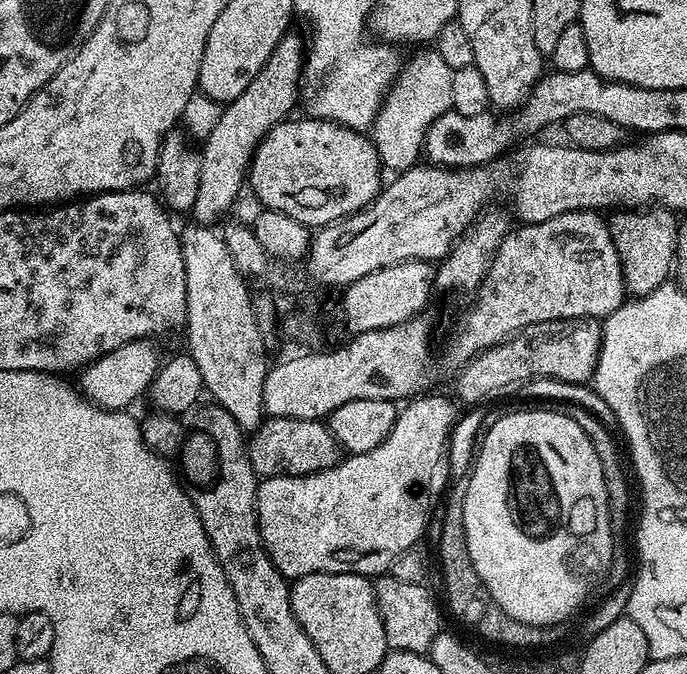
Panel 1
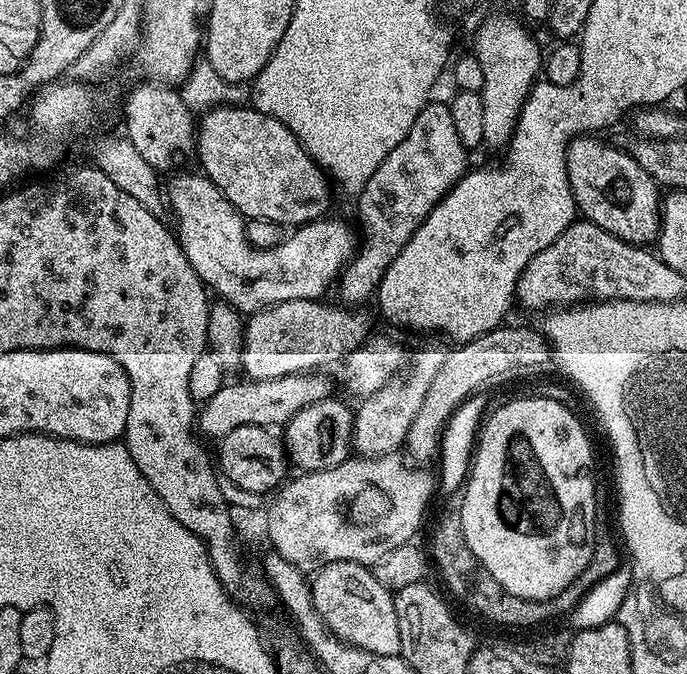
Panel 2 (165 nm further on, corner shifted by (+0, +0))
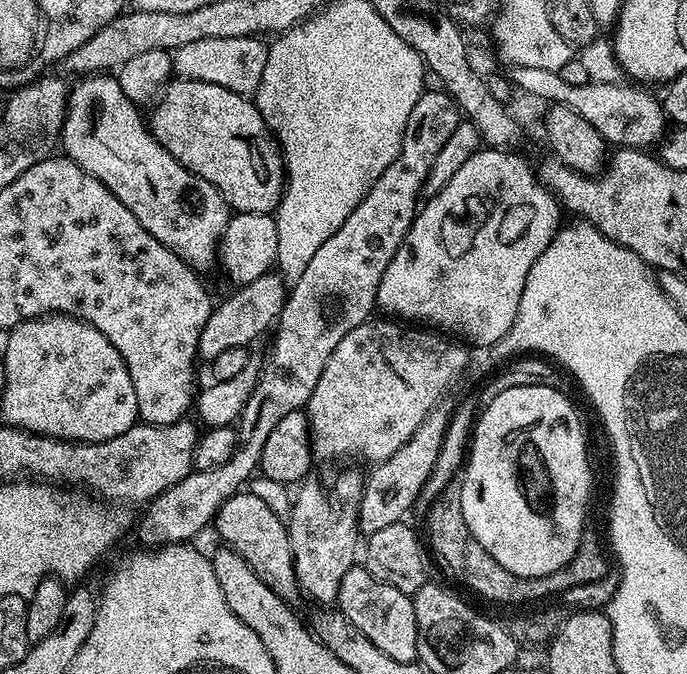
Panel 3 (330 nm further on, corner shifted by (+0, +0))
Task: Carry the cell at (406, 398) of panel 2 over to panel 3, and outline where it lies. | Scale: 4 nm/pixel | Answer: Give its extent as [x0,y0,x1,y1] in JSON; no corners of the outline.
[286,472,365,606]

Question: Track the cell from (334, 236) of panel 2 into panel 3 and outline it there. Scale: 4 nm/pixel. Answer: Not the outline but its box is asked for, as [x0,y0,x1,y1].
[63,74,230,274]

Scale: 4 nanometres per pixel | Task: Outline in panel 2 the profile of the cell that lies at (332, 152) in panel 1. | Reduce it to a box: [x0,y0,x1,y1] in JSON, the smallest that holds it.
[195,104,329,226]

